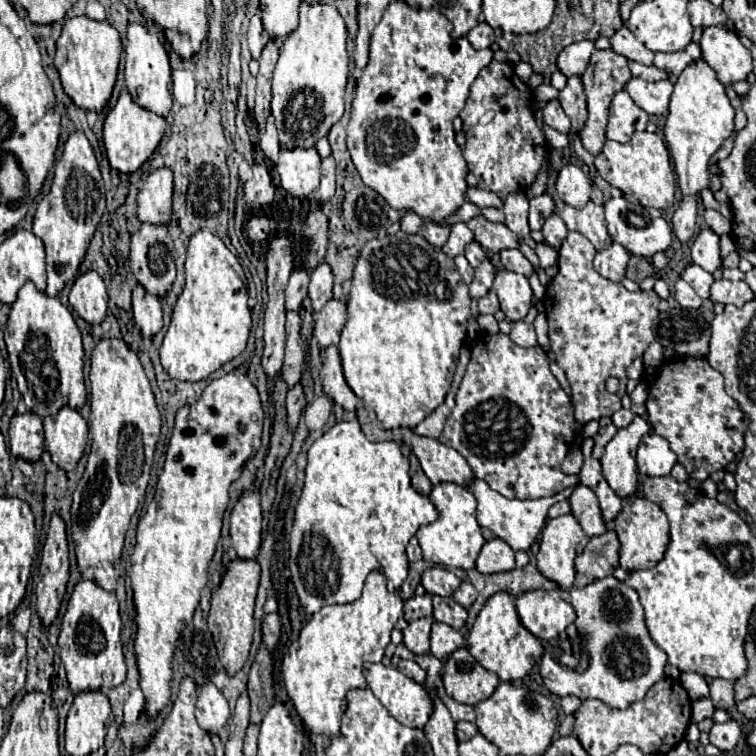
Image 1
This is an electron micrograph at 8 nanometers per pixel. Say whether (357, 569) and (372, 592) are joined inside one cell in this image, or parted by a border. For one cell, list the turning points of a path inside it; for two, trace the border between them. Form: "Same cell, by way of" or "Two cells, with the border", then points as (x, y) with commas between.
Two cells, with the border (312, 615), (323, 607), (346, 605), (359, 599), (365, 579), (373, 571), (382, 572), (386, 577), (386, 586), (388, 586), (390, 592), (399, 592)

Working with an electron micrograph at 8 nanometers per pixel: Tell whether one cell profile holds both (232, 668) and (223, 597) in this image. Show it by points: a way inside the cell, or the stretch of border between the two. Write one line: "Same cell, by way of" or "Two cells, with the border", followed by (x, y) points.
Same cell, by way of (233, 630), (232, 603)

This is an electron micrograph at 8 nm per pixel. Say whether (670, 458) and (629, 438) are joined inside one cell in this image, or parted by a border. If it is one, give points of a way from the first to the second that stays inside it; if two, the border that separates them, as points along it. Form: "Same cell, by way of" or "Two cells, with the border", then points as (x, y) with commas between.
Two cells, with the border (640, 477), (638, 474), (638, 467), (636, 464), (635, 457), (641, 439), (651, 431)

